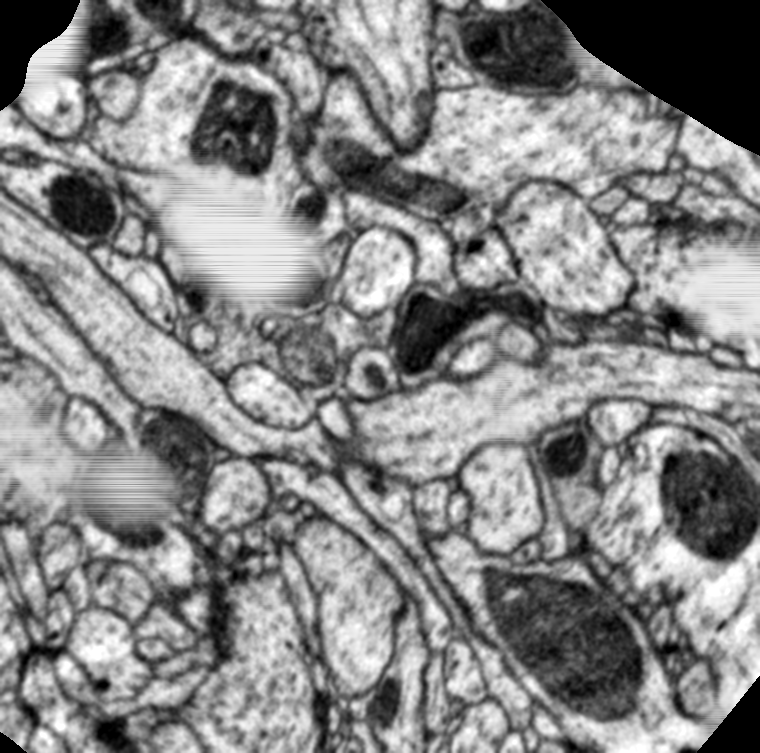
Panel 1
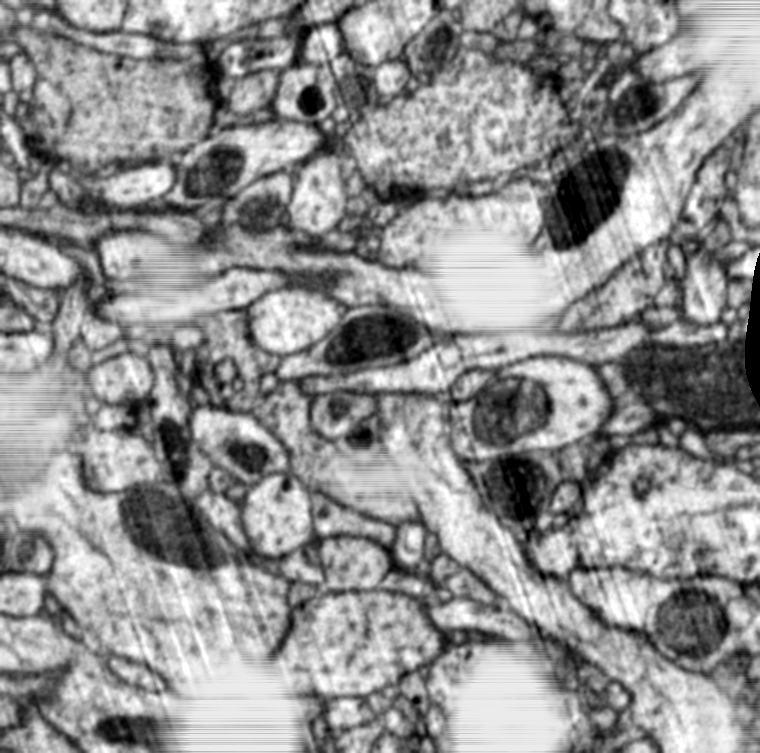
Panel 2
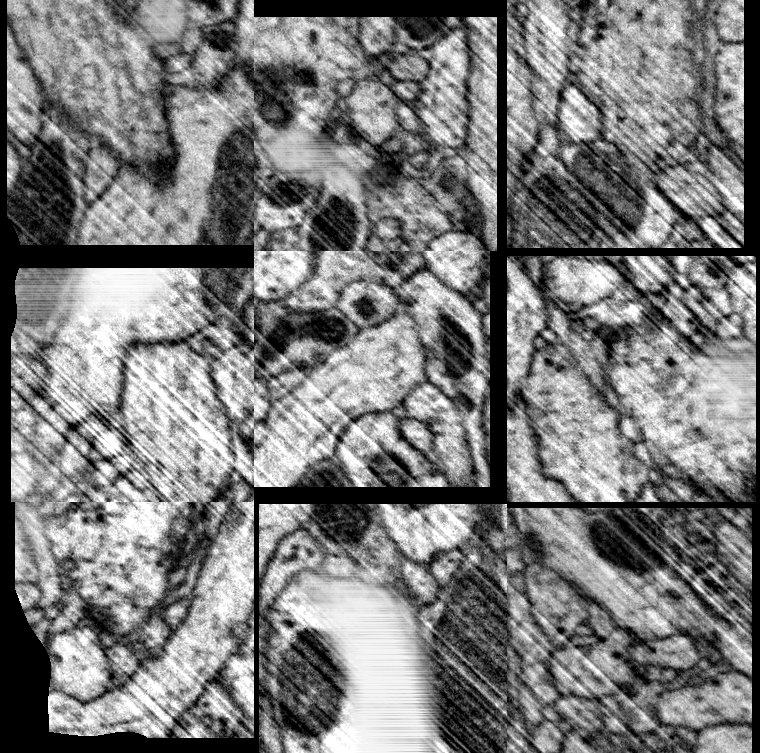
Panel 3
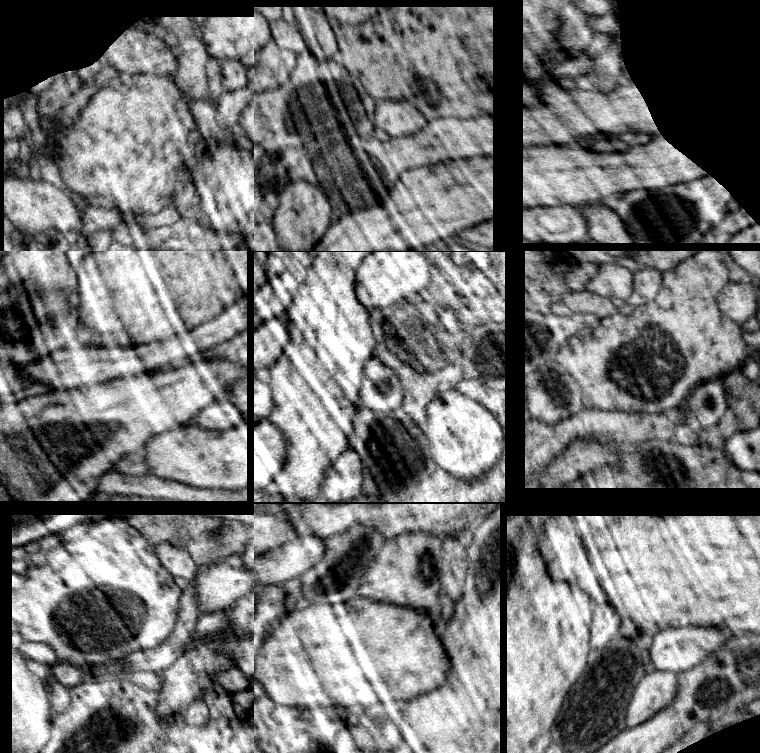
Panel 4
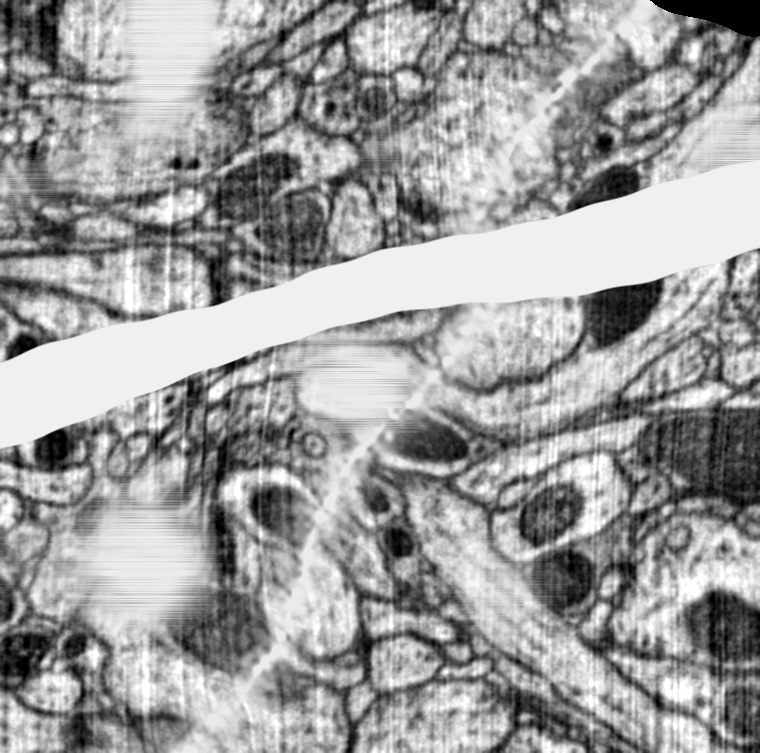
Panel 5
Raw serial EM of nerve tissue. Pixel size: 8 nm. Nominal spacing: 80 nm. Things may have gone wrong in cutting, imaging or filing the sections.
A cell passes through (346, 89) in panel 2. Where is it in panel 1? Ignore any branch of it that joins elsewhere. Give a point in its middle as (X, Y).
(176, 634)

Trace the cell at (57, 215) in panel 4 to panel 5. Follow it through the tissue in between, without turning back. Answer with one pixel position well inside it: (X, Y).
(660, 90)

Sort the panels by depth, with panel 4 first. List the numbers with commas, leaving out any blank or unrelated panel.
4, 1, 3, 5, 2

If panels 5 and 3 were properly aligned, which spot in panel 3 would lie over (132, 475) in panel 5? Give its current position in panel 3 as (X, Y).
(385, 88)

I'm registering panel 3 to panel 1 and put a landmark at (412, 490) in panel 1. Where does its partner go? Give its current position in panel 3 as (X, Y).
(434, 387)

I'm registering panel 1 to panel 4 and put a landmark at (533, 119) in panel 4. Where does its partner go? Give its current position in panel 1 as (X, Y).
(50, 339)

